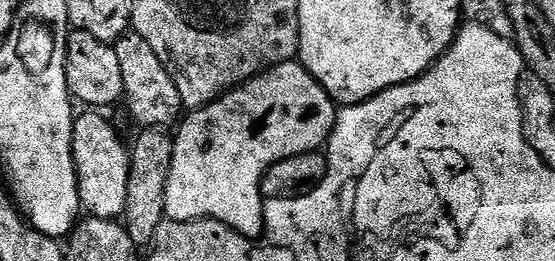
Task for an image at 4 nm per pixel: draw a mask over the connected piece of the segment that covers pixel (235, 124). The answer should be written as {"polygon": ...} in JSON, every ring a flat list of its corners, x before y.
{"polygon":[[299,62,268,68,215,103,190,111,175,132,166,217,173,222,217,220,257,240,267,228,267,201,261,194,265,171,275,162,324,149,338,111,321,83]]}

